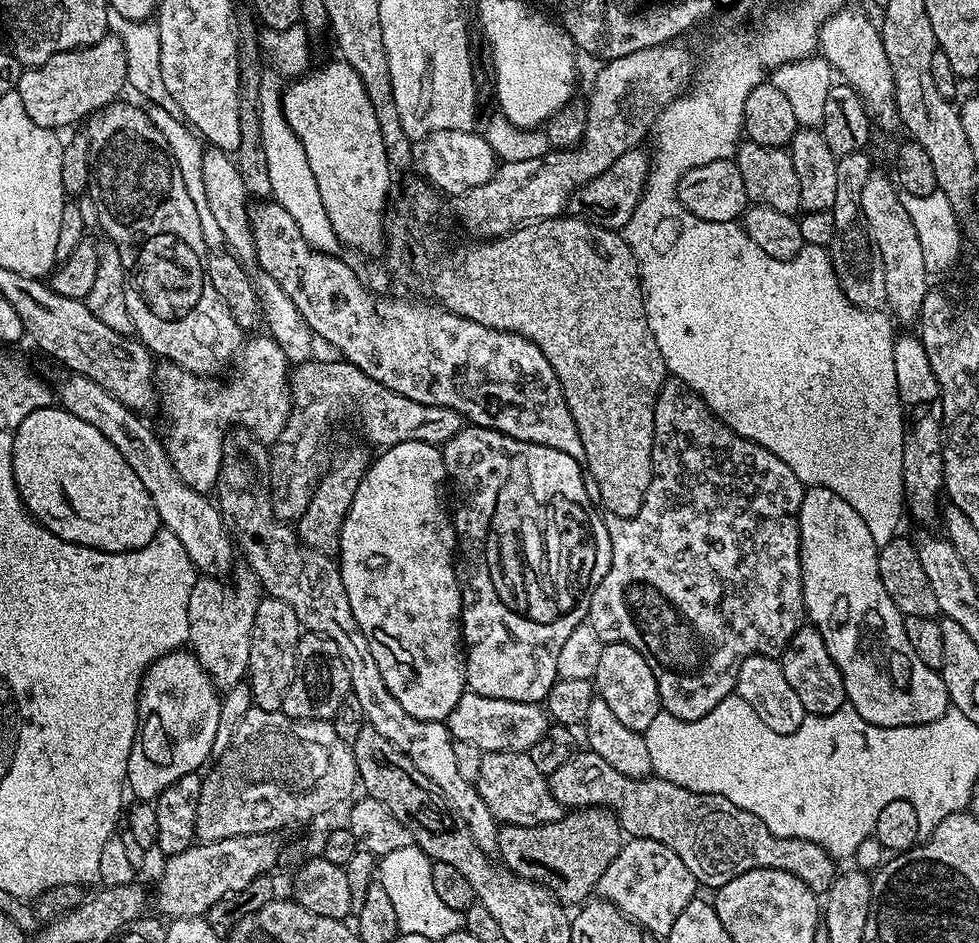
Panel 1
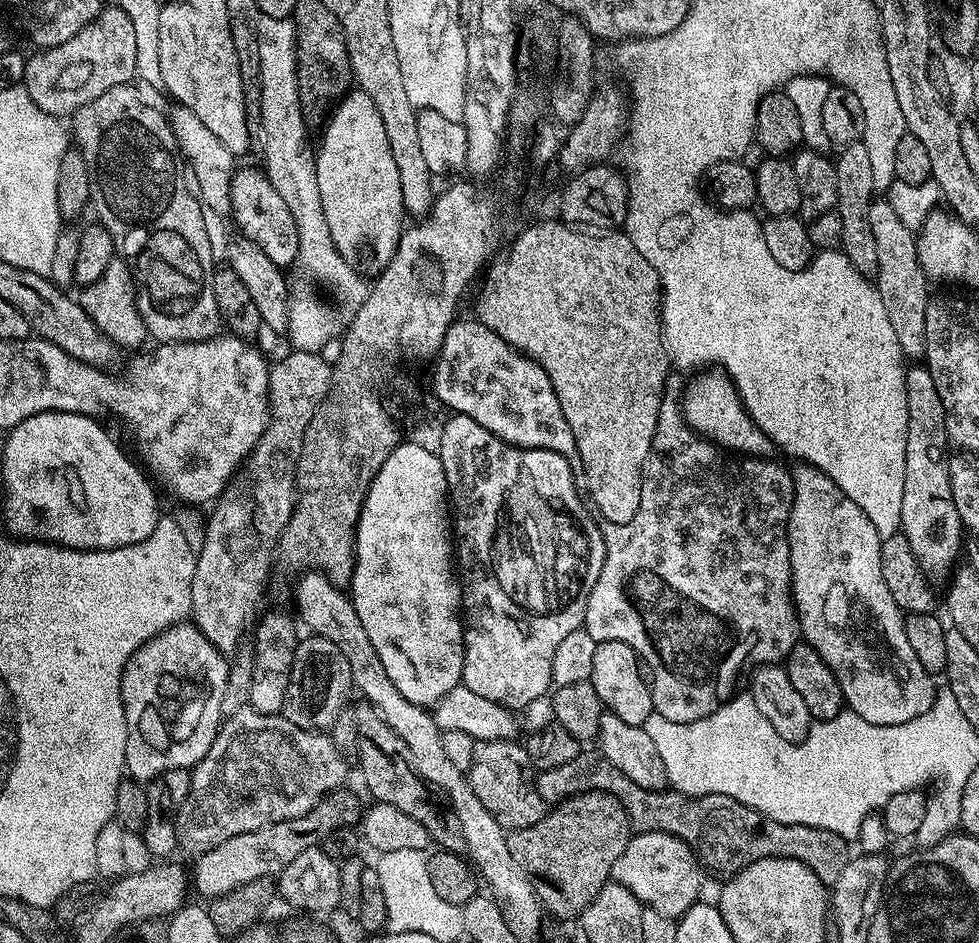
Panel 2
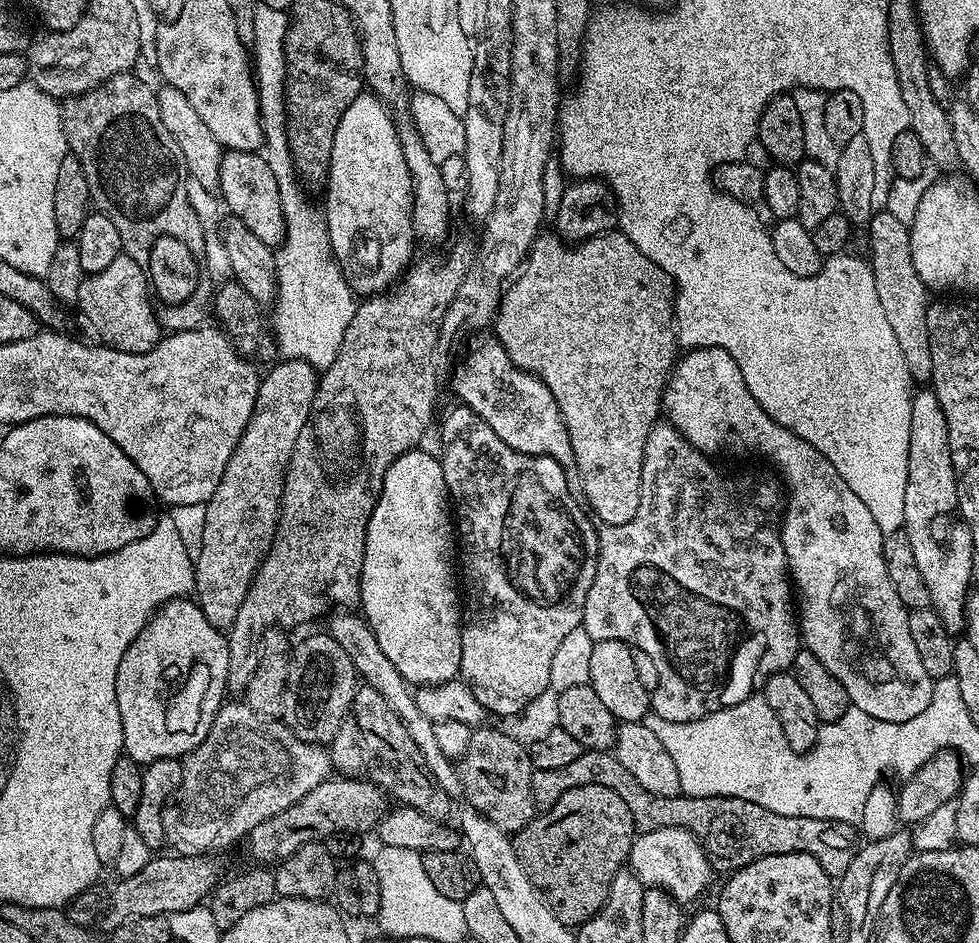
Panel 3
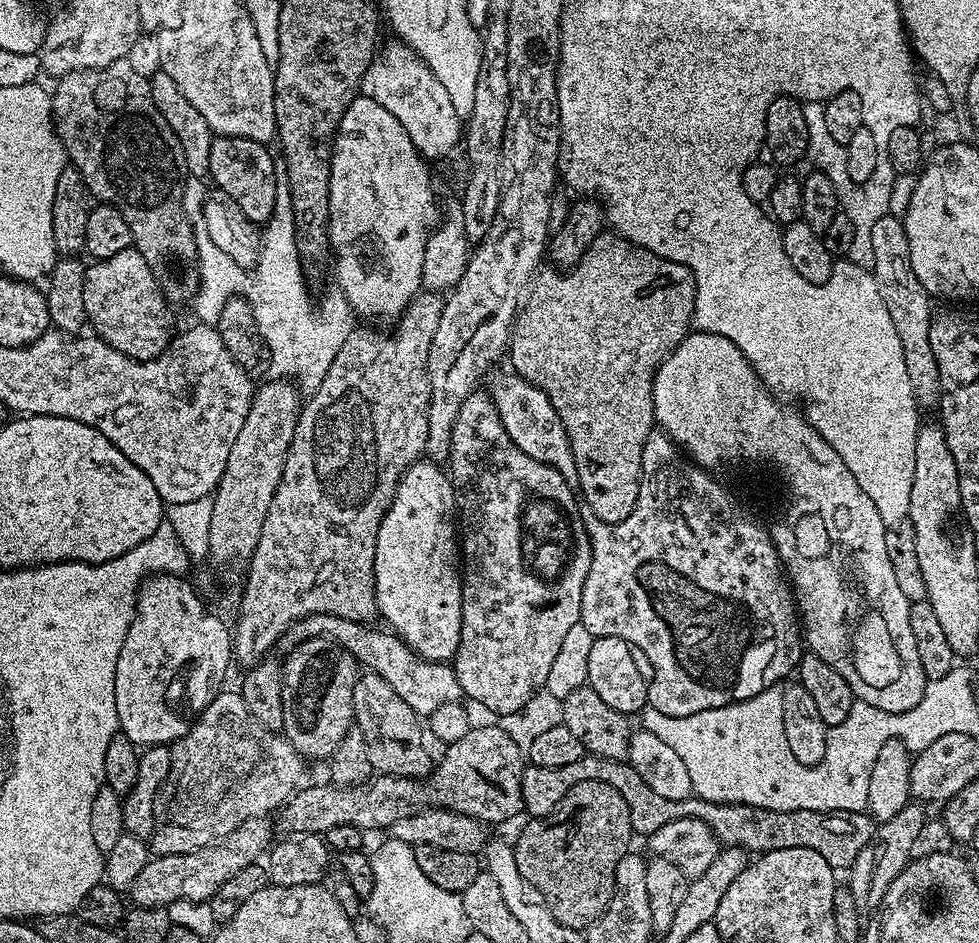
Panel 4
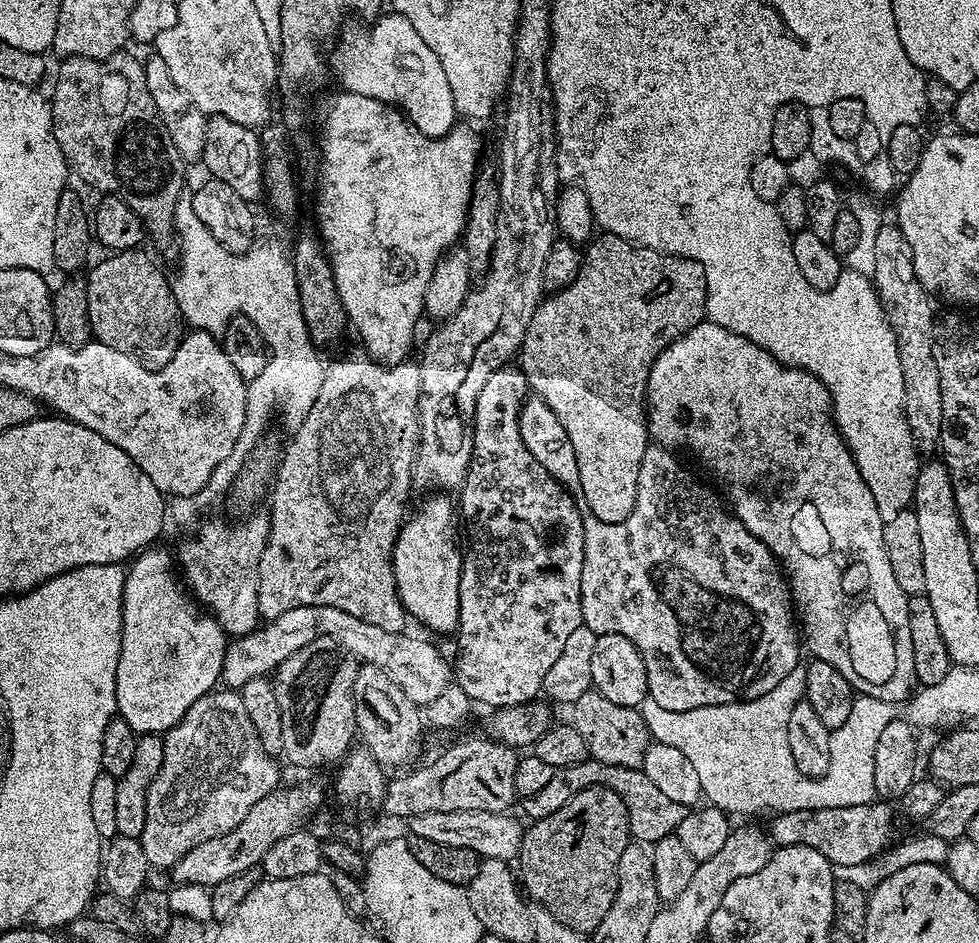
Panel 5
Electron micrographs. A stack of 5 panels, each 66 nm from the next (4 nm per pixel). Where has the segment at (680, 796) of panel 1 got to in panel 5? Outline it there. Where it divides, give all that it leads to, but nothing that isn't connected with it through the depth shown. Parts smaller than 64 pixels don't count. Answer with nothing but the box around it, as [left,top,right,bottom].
[514,754,893,866]

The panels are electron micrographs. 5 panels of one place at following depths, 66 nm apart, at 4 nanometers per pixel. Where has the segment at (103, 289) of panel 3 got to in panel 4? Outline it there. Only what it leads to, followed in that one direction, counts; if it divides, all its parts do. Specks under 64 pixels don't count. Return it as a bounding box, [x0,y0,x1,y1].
[82,247,174,360]

